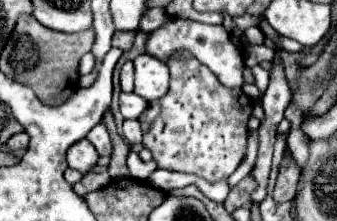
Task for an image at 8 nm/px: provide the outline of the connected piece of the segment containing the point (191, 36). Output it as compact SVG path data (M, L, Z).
M176 18L174 22L168 22L160 30L152 32L150 38L148 38L148 44L146 44L146 52L156 56L158 60L168 60L168 56L172 52L176 52L176 50L190 50L202 64L206 64L218 76L218 80L224 86L228 86L228 88L242 86L242 82L244 82L244 78L242 78L242 72L244 72L244 52L238 50L230 42L228 32L224 30L224 26L208 26L208 24L194 22L194 20Z

